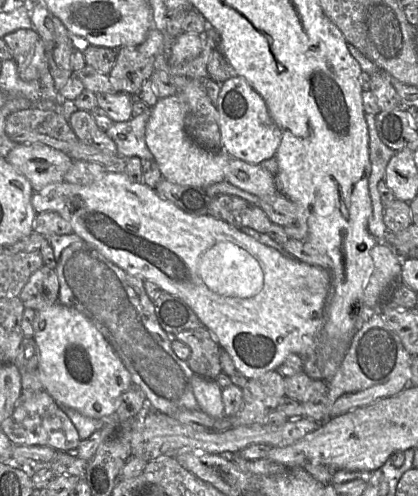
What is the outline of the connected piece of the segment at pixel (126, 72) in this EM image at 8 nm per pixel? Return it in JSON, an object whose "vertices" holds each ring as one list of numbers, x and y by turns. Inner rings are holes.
{"vertices":[[156,28,148,32,141,44,118,49,116,62,108,75,117,91,130,95,137,92,155,71,154,62,161,53,164,53,164,39]]}

